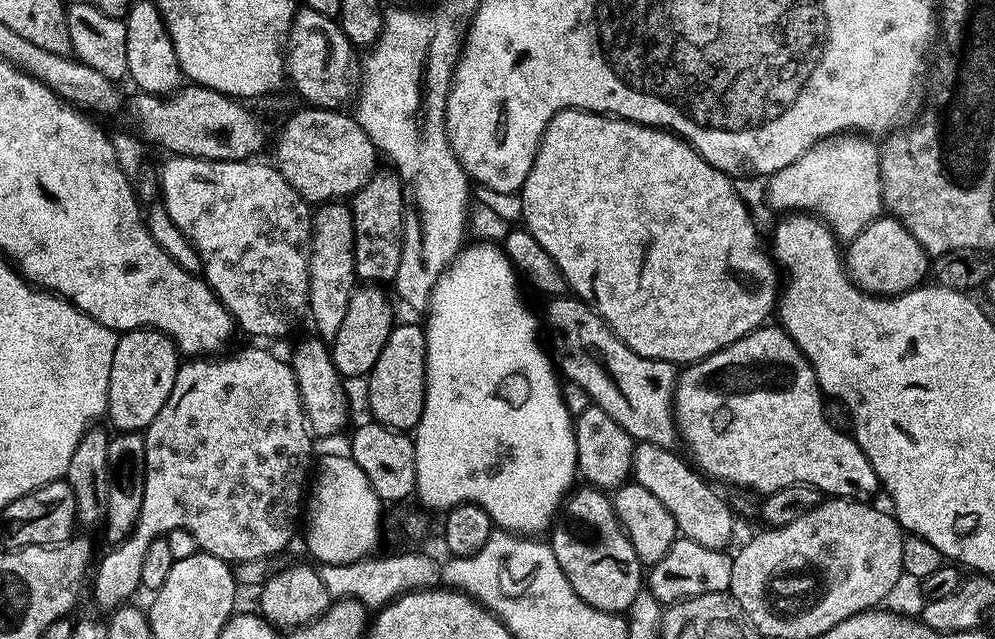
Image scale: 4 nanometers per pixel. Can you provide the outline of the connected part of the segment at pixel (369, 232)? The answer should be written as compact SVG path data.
M377 170L351 197L350 207L354 222L354 266L357 277L364 282L395 281L398 262L402 262L406 197L404 182L395 171Z

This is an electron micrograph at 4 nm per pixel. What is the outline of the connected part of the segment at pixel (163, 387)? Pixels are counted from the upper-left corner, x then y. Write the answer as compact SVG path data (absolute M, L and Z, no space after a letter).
M134 328L125 332L116 341L114 362L110 366L108 387L108 410L106 420L120 432L140 432L162 410L170 390L174 386L178 367L178 349L165 332L154 328Z

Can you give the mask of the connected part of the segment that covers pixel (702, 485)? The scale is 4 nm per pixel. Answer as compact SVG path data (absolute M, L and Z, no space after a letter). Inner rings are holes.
M637 443L632 459L635 483L646 486L646 490L650 490L650 494L654 494L654 498L658 498L658 502L662 502L666 510L670 510L681 537L702 542L702 546L727 549L727 544L732 540L732 512L728 509L727 502L711 488L713 485L687 459L684 461L674 453L672 448Z

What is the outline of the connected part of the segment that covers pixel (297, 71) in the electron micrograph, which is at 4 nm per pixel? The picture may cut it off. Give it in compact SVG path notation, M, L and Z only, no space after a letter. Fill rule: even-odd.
M301 7L286 33L286 76L298 95L309 105L339 109L348 96L348 71L352 68L354 45L339 23L318 10Z

